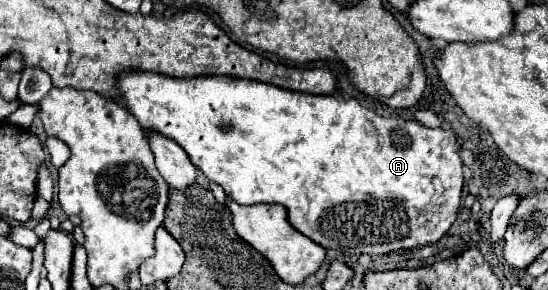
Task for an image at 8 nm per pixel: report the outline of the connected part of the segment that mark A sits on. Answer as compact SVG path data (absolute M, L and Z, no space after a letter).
M125 69L123 77L117 75L117 81L117 89L123 95L121 101L145 133L159 133L179 143L193 165L209 181L221 185L239 205L283 205L289 223L325 249L339 249L345 257L415 249L443 239L457 219L463 161L451 131L441 127L425 129L417 121L385 119L361 107L357 99L297 93L261 81L223 75L175 79L151 71Z

